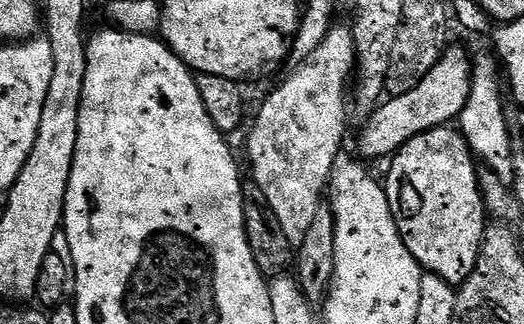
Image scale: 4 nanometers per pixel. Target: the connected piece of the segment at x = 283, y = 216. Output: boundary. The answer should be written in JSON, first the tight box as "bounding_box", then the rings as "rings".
{"bounding_box":[250,25,356,247],"rings":[[[335,25],[320,48],[316,48],[316,52],[312,52],[312,56],[308,56],[308,60],[295,70],[298,71],[287,82],[280,83],[258,110],[258,119],[250,130],[250,166],[254,169],[252,180],[260,192],[268,196],[268,204],[272,212],[276,212],[276,220],[280,220],[280,228],[284,228],[284,236],[288,236],[291,244],[298,247],[304,236],[308,236],[308,227],[312,225],[319,207],[324,204],[334,161],[344,148],[342,137],[346,134],[348,87],[356,70],[353,29],[349,25]]]}

